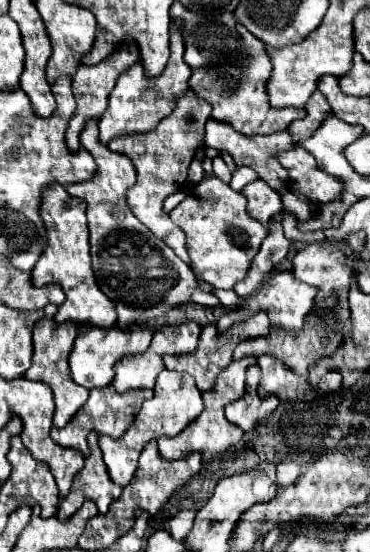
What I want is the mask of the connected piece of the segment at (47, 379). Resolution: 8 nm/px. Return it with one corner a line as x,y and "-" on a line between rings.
48,310
46,316
34,326
34,336
32,336
34,356
32,356
32,366
24,376
28,380
40,380
52,388
54,400
56,400
54,426
58,426
58,428
68,424
70,418
88,400
88,390
74,384
74,380
70,380
70,368
68,368
68,356
70,356
70,348
74,346
74,336
78,336
78,332
82,328
84,328
84,324
58,324
58,322
54,324
54,310

